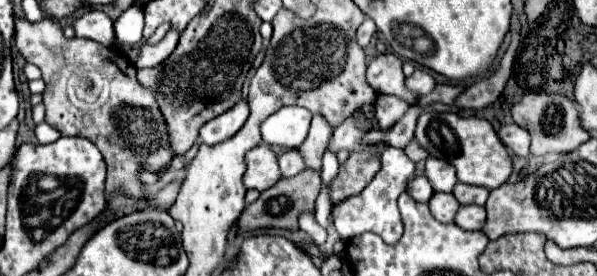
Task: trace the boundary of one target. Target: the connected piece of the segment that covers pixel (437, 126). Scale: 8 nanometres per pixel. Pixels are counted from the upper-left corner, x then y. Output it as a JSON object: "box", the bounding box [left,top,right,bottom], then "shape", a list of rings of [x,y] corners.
{"box":[414,110,512,190],"shape":[[[428,110],[418,116],[414,138],[432,158],[450,162],[456,168],[460,182],[494,190],[512,174],[512,158],[492,124],[484,118],[462,118],[454,112]]]}

